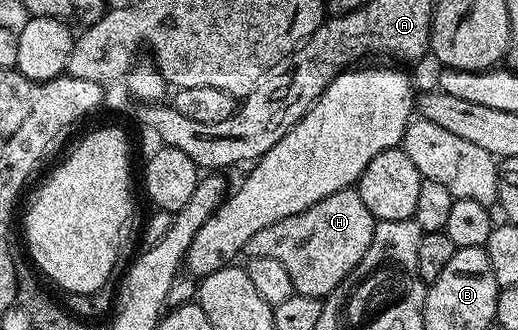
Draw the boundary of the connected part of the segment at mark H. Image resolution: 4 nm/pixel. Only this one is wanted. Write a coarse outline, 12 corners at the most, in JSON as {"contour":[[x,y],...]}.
{"contour":[[339,191],[254,233],[295,294],[323,300],[366,257],[377,222]]}

